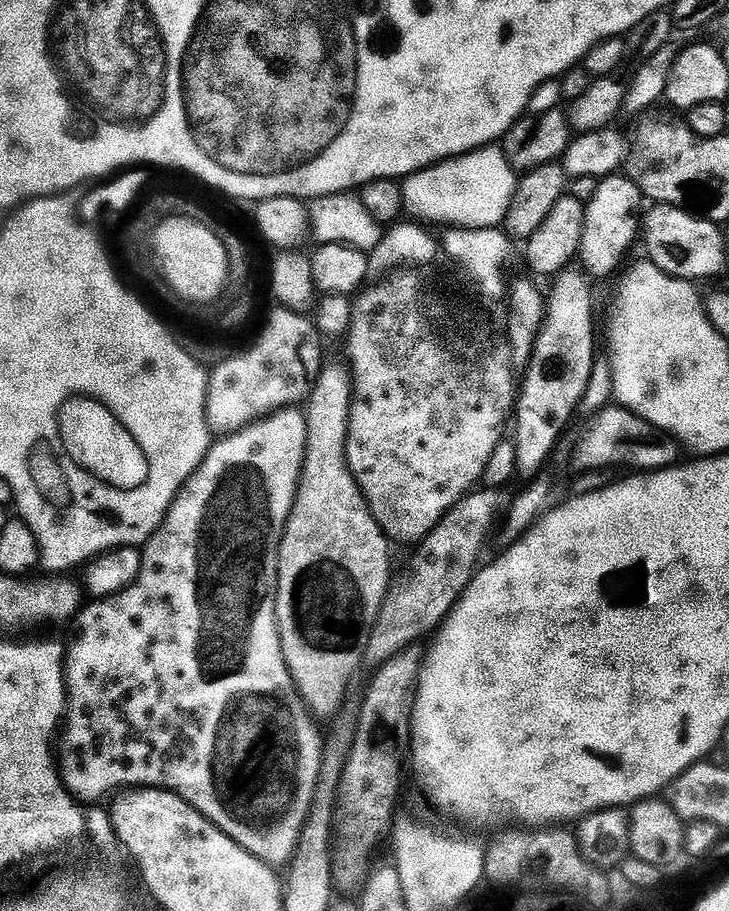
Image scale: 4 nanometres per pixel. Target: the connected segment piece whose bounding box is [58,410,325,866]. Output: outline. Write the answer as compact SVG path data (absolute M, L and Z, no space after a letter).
M281 410L273 413L271 416L255 423L241 432L233 432L225 435L223 438L211 445L204 461L197 466L196 473L184 484L180 489L180 493L176 495L172 505L168 507L164 513L164 521L160 523L160 528L155 532L147 544L143 545L141 556L141 570L137 578L128 588L122 589L112 595L102 596L93 599L88 604L85 603L81 607L78 615L75 617L74 625L76 624L76 633L72 636L72 641L67 641L66 655L64 657L64 686L66 689L66 715L62 720L62 731L58 736L58 771L61 780L64 781L65 788L76 797L77 801L85 802L84 800L100 800L107 792L115 790L124 790L129 786L137 788L163 788L171 790L177 796L181 796L184 801L190 806L194 806L199 812L205 816L212 824L216 824L224 832L228 826L228 810L224 804L214 804L216 796L210 784L210 760L214 754L214 738L216 736L204 736L204 716L212 716L208 720L210 722L218 722L222 716L222 710L226 706L226 702L232 698L232 710L234 706L238 708L236 702L240 702L240 698L248 698L248 702L244 704L250 710L242 710L246 714L242 714L242 722L234 722L234 724L242 724L236 726L234 734L236 738L232 738L232 752L228 752L228 748L222 748L224 754L228 754L226 758L234 760L234 762L244 762L244 754L250 752L250 744L254 744L254 740L260 740L260 736L264 738L262 742L266 742L266 748L256 748L256 756L252 758L250 766L252 766L252 784L250 786L260 786L254 778L254 766L258 766L256 770L270 770L266 772L266 782L270 776L270 782L274 784L274 780L284 780L286 778L286 790L280 786L272 786L272 790L278 790L270 796L266 796L264 792L254 792L254 788L250 788L248 792L238 792L238 808L234 810L234 814L238 816L238 820L234 822L234 842L241 844L244 849L257 856L258 859L271 862L273 865L287 865L296 855L297 844L300 841L300 833L304 829L304 825L308 821L308 814L312 808L312 800L315 798L316 783L319 778L320 760L323 758L325 749L320 746L320 732L316 729L316 724L313 713L300 695L299 689L296 687L296 678L293 669L290 667L290 660L284 657L284 644L280 641L280 632L282 626L276 620L276 587L278 586L278 554L280 553L280 543L284 537L284 527L288 524L288 519L292 513L292 507L296 501L296 490L300 486L300 473L304 471L304 451L308 448L308 422L303 411L300 410Z

